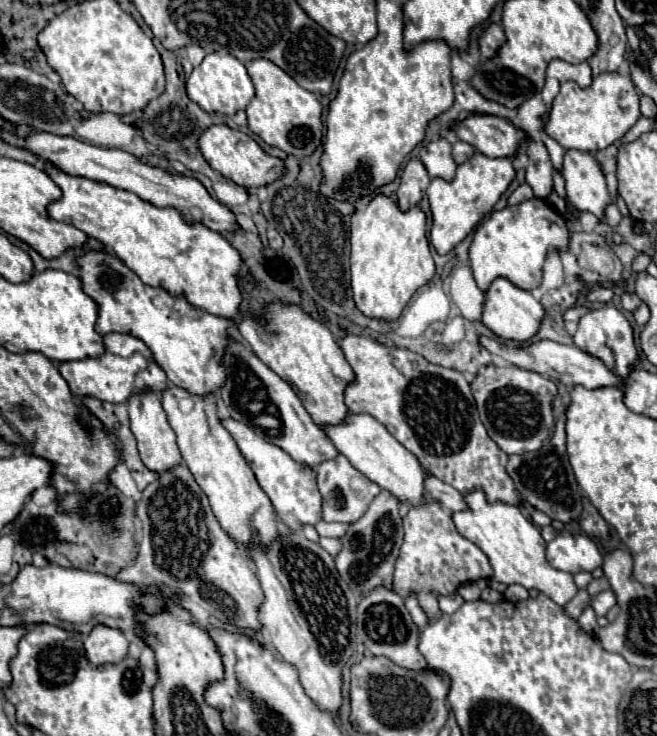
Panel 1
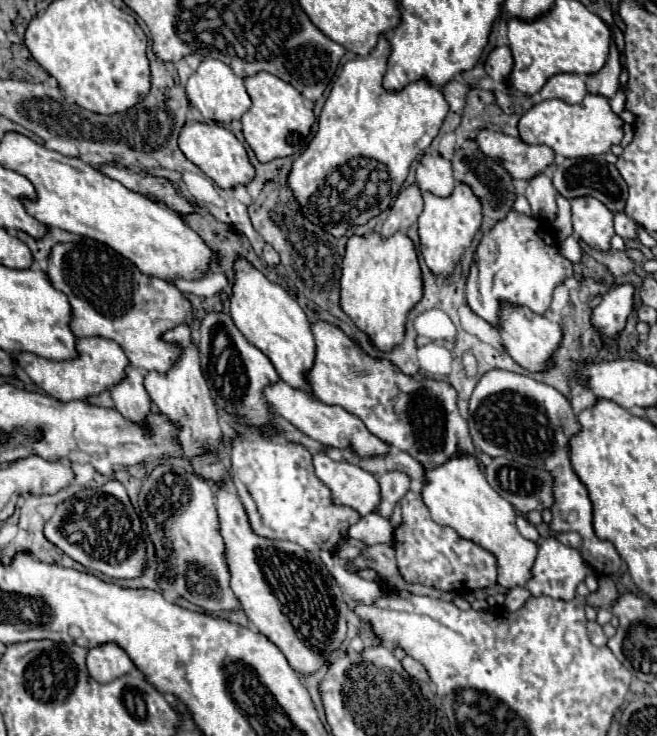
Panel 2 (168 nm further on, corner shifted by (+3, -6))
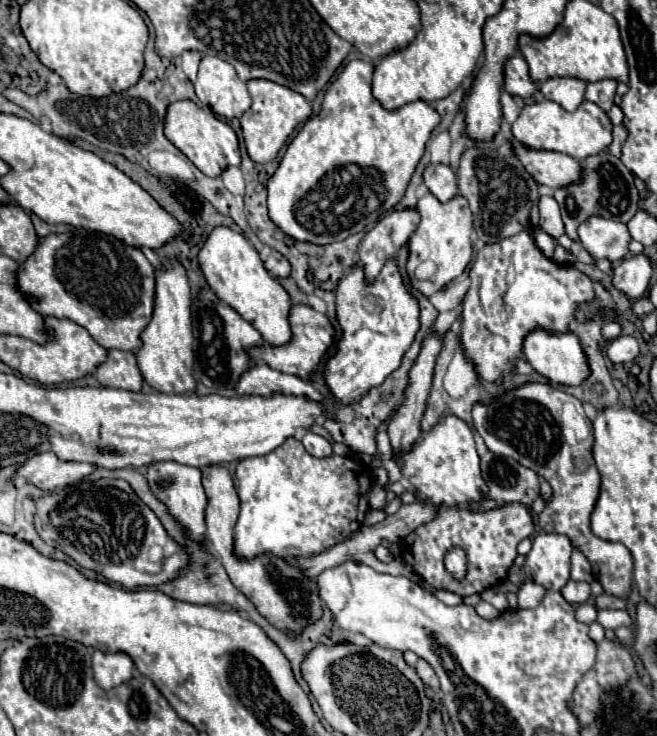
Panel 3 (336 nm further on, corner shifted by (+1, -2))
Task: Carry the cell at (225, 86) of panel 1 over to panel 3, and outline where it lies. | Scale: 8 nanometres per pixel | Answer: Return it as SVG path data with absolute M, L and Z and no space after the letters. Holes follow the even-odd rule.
M202 58L194 88L200 102L210 106L212 112L222 118L230 120L234 116L242 116L250 108L246 82L238 78L232 64L220 58Z

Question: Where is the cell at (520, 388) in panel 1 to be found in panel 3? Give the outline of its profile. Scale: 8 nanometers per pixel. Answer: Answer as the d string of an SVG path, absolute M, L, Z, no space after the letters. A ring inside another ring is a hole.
M530 382L530 384L524 384L522 388L506 392L492 406L476 404L472 410L472 418L474 418L474 430L482 436L488 450L492 450L494 454L510 456L510 458L518 460L522 466L528 466L538 476L548 480L548 484L552 486L552 500L538 514L538 522L540 522L542 530L568 536L572 546L578 548L590 562L592 574L602 584L604 592L626 600L632 590L632 554L628 552L626 546L606 542L606 540L594 536L590 530L590 514L594 510L598 492L600 492L600 474L598 474L598 468L592 458L592 442L594 442L592 424L582 410L582 402L550 384Z

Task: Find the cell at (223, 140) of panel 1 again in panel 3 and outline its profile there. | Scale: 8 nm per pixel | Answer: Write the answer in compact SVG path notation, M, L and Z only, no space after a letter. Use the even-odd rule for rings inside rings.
M176 100L168 104L164 118L164 134L202 174L220 176L226 166L240 166L236 132L214 114L198 108L192 100Z

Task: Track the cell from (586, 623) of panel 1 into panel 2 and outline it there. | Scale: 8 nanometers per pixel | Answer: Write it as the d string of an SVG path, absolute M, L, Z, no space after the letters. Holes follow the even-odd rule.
M588 622L588 636L596 646L604 646L606 644L606 636L602 632L602 626L598 622Z

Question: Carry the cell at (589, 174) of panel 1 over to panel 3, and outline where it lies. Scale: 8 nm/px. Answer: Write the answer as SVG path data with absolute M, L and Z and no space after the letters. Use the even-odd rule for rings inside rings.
M588 218L588 222L582 222L578 226L578 238L594 260L606 258L610 262L620 262L628 256L628 244L632 240L626 224L606 218Z

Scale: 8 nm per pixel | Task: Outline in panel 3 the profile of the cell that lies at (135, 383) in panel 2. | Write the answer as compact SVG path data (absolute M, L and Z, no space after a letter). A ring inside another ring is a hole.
M108 350L108 358L96 368L94 376L102 386L108 388L122 388L132 392L140 392L142 388L142 374L132 352Z

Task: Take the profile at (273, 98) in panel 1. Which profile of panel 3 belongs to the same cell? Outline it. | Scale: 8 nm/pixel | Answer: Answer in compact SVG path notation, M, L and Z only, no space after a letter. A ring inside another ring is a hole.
M248 80L248 92L252 96L252 108L240 118L242 136L246 142L248 156L258 164L266 164L278 156L280 148L294 132L294 128L310 118L312 106L302 94L296 94L290 88L268 80Z

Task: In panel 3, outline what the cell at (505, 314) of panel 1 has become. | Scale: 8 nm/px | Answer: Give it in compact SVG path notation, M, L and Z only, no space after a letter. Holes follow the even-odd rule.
M534 330L524 340L524 356L538 374L542 374L544 378L548 378L554 384L578 386L590 376L586 352L582 350L578 336L572 334L572 332L556 334L556 332L546 332L546 330Z

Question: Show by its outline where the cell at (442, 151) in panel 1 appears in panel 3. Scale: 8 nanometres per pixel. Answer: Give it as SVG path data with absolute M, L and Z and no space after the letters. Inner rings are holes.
M438 164L438 166L428 166L424 172L424 184L428 190L440 200L448 202L458 196L458 186L456 186L456 174L452 172L450 166Z

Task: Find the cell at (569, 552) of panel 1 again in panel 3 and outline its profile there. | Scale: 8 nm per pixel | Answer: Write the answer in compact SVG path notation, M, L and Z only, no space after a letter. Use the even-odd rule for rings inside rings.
M540 532L532 540L532 550L526 554L526 560L522 566L524 574L528 580L544 586L546 590L560 590L570 580L570 554L572 554L572 544L566 536Z

